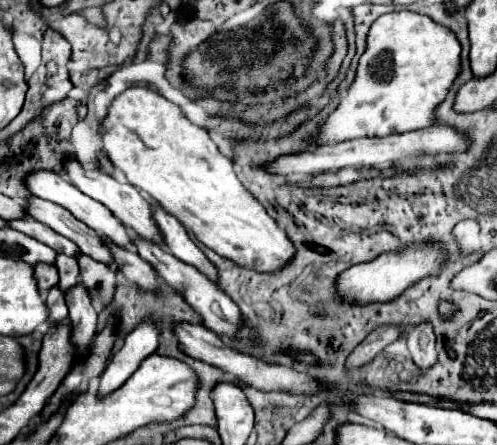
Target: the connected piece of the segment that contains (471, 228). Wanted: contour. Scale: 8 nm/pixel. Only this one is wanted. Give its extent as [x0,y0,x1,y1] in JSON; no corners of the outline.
[455,220,481,254]

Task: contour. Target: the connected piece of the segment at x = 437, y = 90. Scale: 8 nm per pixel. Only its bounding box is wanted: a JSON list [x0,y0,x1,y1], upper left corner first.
[313,10,461,146]

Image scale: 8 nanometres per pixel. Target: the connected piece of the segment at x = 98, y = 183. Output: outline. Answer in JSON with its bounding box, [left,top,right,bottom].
[63,156,163,244]

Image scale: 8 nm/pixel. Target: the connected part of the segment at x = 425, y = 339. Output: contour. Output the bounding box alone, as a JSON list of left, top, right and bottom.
[406,322,437,370]

